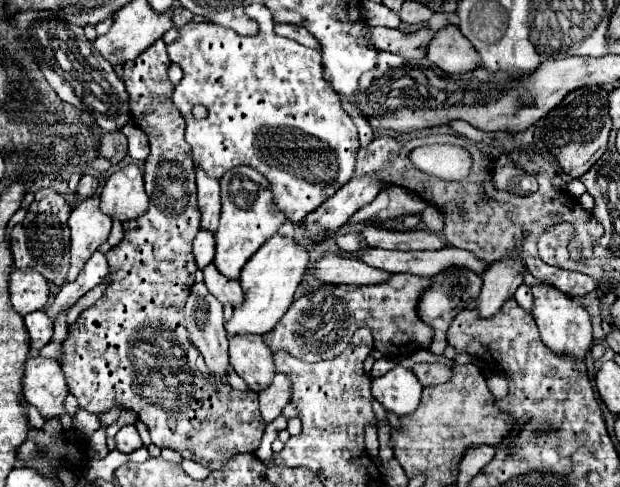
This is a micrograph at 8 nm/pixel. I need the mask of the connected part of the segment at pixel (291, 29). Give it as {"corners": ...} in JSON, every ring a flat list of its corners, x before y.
{"corners":[[276,24,274,26,274,30,276,30,276,34,280,34,280,36,286,36,286,38,292,38,292,40,296,40,296,42,300,42,300,44,304,44,304,46,308,46,308,48,316,48,316,50,320,50,320,42,304,28,304,26,292,26,292,24]]}

